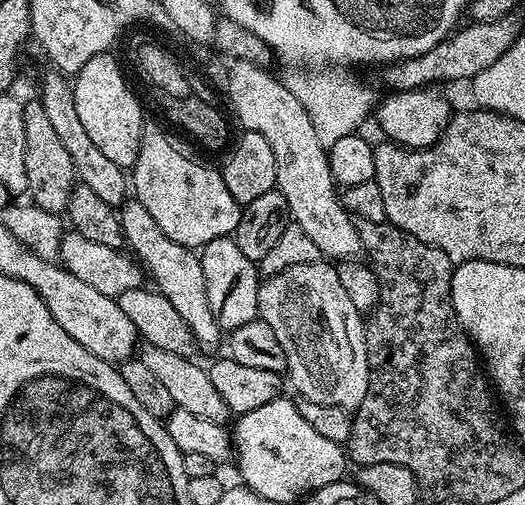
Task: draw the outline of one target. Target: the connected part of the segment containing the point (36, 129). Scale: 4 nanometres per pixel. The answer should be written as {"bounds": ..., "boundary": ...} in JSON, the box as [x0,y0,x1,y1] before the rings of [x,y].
{"bounds":[23,98,77,214],"boundary":[[[31,98],[31,101],[28,99],[23,105],[23,113],[25,114],[25,178],[30,199],[41,210],[56,214],[66,213],[69,194],[77,183],[73,158],[69,158],[69,150],[65,150],[61,137],[53,130],[49,117],[45,115],[45,106],[41,106],[39,99]]]}

